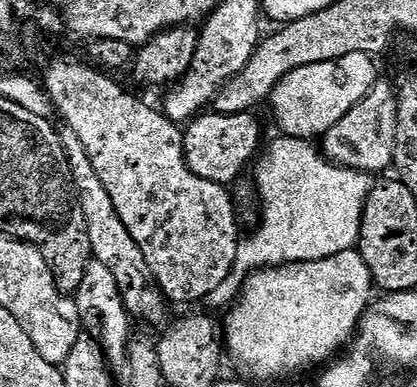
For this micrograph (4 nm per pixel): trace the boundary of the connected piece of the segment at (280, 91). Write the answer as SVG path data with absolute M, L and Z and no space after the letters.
M349 52L330 61L304 62L286 70L269 94L271 113L276 123L285 131L301 133L325 117L330 118L340 112L345 106L354 105L363 97L366 85L376 78L372 61L368 53Z

